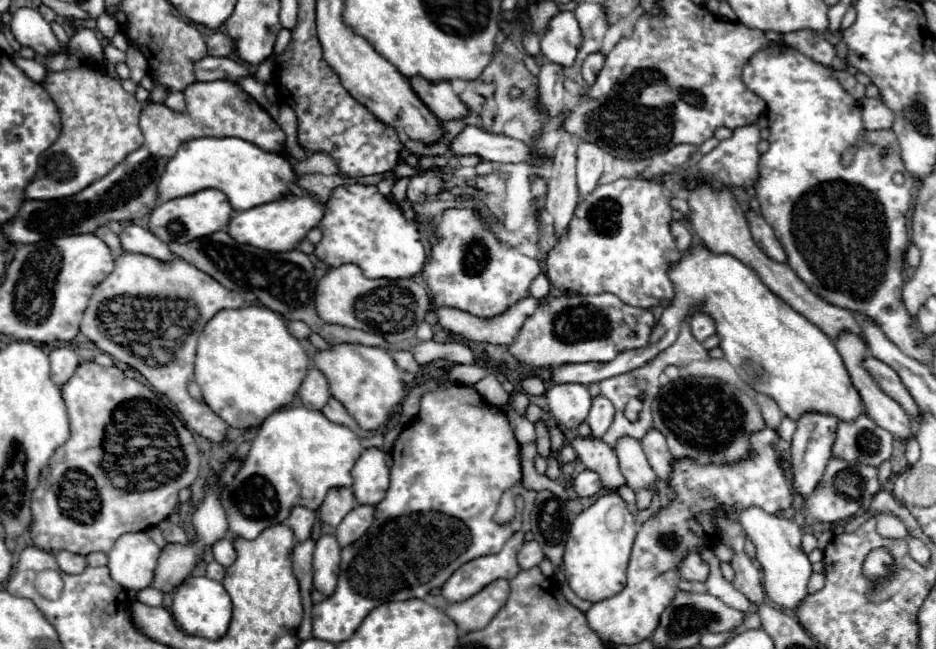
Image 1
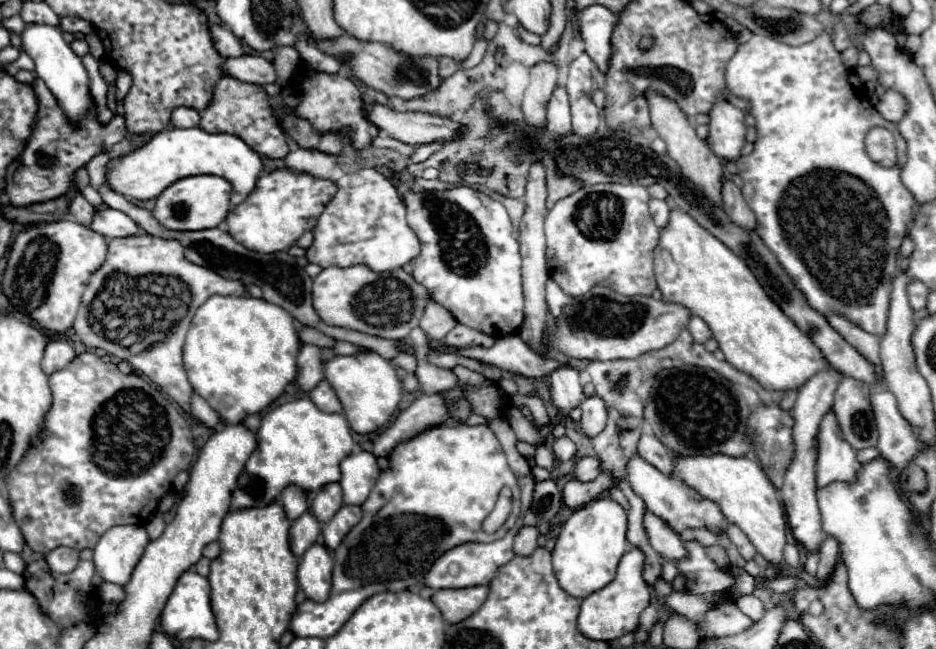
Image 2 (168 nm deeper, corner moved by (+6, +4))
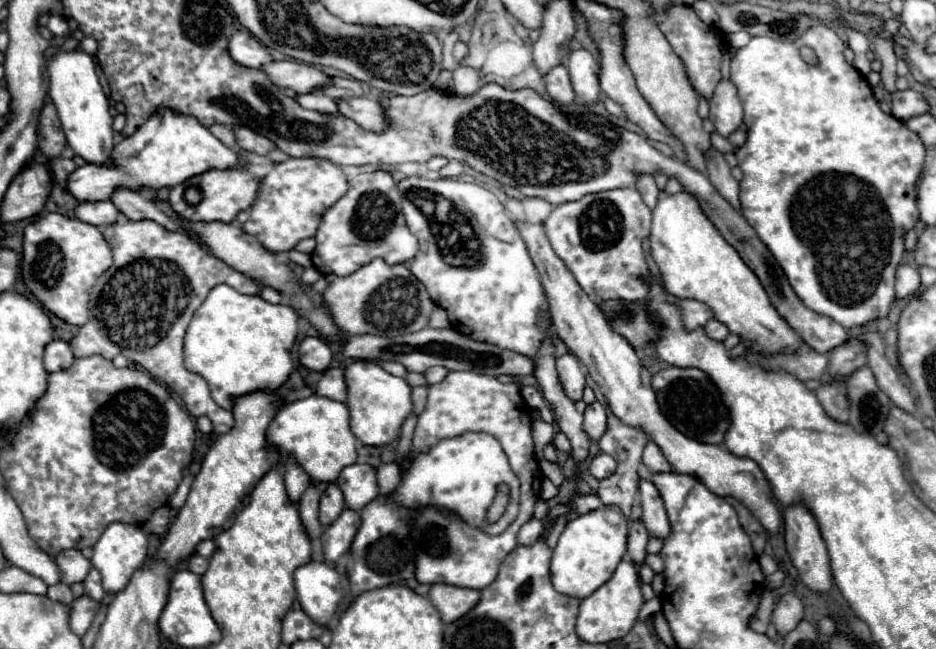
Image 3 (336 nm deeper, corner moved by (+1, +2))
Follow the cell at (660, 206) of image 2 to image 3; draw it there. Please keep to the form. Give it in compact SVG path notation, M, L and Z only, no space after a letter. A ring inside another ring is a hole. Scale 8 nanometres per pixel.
M639 174L635 188L637 188L637 192L641 194L643 202L645 202L649 208L653 208L653 206L655 206L655 200L657 200L657 196L659 196L659 188L657 188L653 176L651 176L651 174Z

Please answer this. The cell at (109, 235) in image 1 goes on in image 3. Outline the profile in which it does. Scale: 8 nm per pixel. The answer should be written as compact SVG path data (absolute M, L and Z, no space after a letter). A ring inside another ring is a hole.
M55 158L53 162L51 162L51 170L53 170L53 176L55 176L55 180L57 180L57 184L65 190L65 186L67 186L67 176L75 170L77 166L75 166L75 162L73 160L69 160L69 158Z

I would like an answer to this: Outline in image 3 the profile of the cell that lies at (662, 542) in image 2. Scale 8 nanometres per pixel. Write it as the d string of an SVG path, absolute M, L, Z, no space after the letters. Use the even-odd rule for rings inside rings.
M649 478L639 480L639 494L641 494L641 506L643 506L643 524L649 534L657 538L665 538L671 532L667 512L663 506L663 500L659 496L659 490Z

